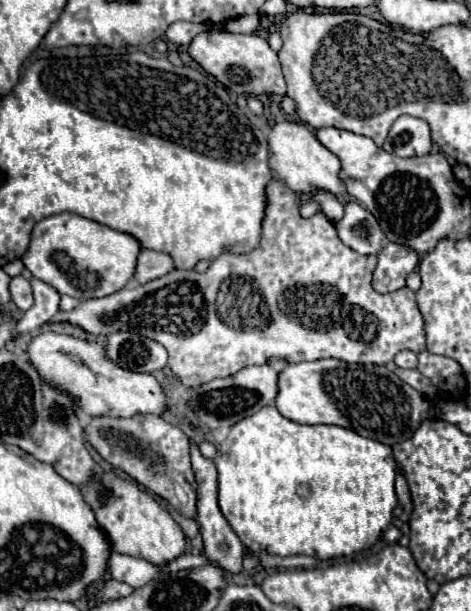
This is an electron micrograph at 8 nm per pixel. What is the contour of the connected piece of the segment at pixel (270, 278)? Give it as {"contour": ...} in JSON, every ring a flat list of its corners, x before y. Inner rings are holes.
{"contour":[[272,179,266,187,266,195,268,207,262,225,262,241,254,251,246,255,222,253,212,261,206,273,170,271,146,285,124,287,110,297,82,301,72,311,58,311,52,321,70,321,96,335,110,335,116,329,126,331,132,327,136,333,150,337,166,347,168,365,186,387,198,387,216,377,230,377,248,365,272,365,276,361,300,363,326,357,342,359,346,363,386,365,394,361,398,351,410,349,414,353,422,353,426,349,424,319,412,289,406,287,388,295,376,293,372,289,376,257,366,257,346,247,338,239,334,223,324,213,318,211,314,217,302,219,298,215,298,195,290,191,282,181],[282,305,286,305,290,311,284,311],[358,311,368,311,368,317,358,317]]}

